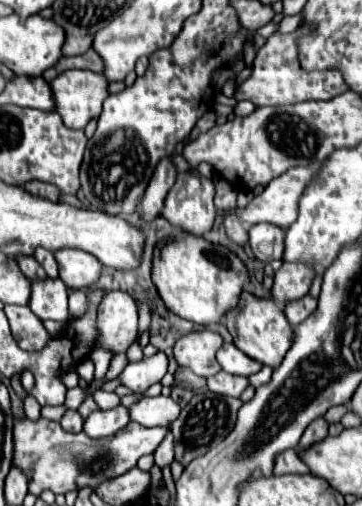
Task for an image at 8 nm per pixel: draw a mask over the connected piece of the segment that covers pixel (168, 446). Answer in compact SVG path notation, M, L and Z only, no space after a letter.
M171 431L167 433L165 441L161 441L161 445L155 450L155 465L157 467L167 467L174 460L174 437Z

